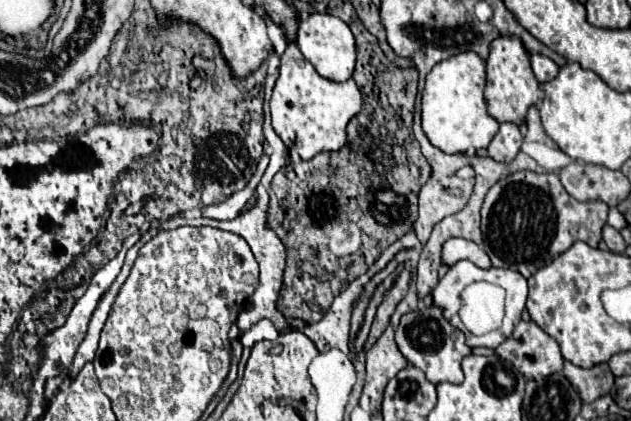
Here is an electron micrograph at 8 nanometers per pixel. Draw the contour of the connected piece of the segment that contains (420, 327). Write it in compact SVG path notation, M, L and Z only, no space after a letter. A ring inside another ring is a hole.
M431 305L431 311L409 311L401 315L399 327L395 331L395 343L407 363L421 369L433 385L441 381L463 383L461 361L463 357L471 355L471 347L465 343L465 333L461 333L443 317L443 307Z

